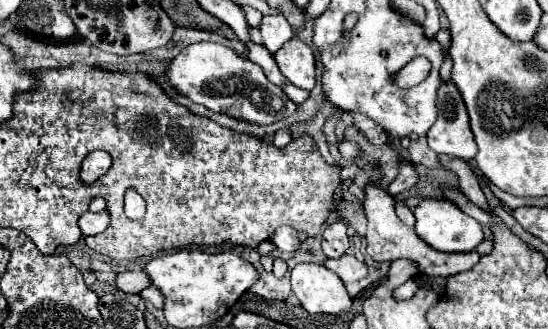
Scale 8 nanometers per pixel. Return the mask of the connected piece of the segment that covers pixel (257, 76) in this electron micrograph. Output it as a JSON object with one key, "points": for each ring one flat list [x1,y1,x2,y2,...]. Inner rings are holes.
{"points":[[198,42,198,44,184,48,172,60,172,66,168,70,168,80,178,92,190,96,192,102,204,104,212,112,222,112,234,118,256,122,256,124,278,122,280,118,292,116,296,110,296,104,288,100,288,96,278,86,268,82,264,72,256,64,252,64,244,56,238,56,232,48,222,46,222,44],[272,96,282,100,280,110,272,110,270,100,266,100]]}

